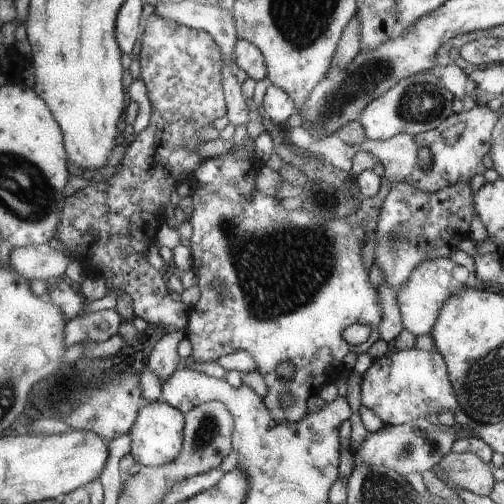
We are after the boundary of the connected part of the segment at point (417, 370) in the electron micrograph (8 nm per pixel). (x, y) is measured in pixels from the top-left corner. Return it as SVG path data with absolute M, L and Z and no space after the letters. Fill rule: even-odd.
M416 347L388 351L381 358L372 359L361 378L361 404L370 408L387 426L403 425L419 418L434 419L446 411L455 414L459 408L456 392L446 372L446 363L438 351Z

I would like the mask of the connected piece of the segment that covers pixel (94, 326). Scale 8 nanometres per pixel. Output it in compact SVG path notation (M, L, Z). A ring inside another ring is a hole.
M114 309L100 310L82 314L67 321L64 328L64 340L66 344L78 344L84 340L92 342L104 342L116 335L122 318Z

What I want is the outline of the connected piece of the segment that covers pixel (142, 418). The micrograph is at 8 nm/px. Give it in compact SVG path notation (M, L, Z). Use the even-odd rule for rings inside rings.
M163 400L149 402L138 412L137 420L129 430L132 438L130 454L141 466L170 464L182 451L182 444L185 442L184 428L185 415L181 410Z

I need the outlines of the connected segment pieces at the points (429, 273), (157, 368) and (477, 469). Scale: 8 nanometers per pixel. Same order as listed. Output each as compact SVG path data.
M456 251L447 257L434 258L434 260L424 260L420 262L410 280L406 280L406 284L402 286L402 290L397 294L398 308L400 310L402 324L408 332L412 332L414 336L422 336L422 334L430 334L440 308L444 306L444 302L466 288L478 288L478 277L476 276L475 262L473 257L464 251Z
M184 328L172 329L154 345L154 350L148 358L147 368L158 377L161 383L166 382L174 371L183 365L184 361L176 350L180 340L184 340L185 334Z
M450 452L438 463L440 470L436 472L436 481L450 488L469 490L480 496L489 496L494 483L492 463L486 464L476 454Z

